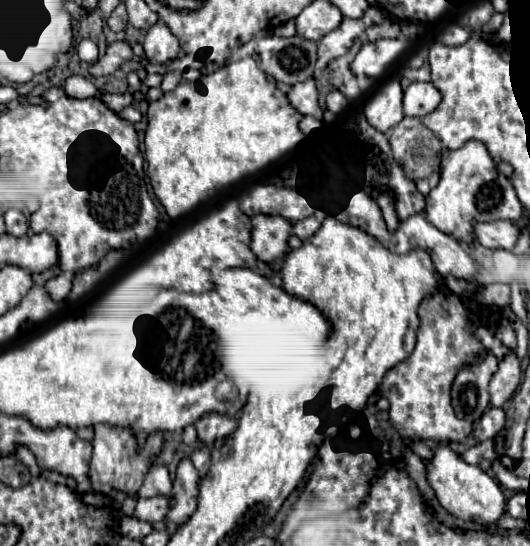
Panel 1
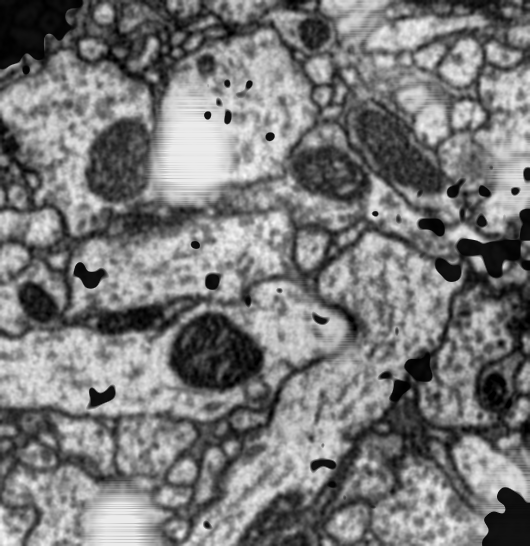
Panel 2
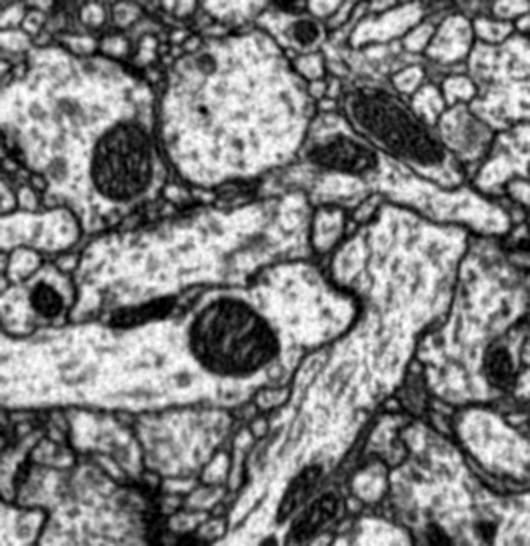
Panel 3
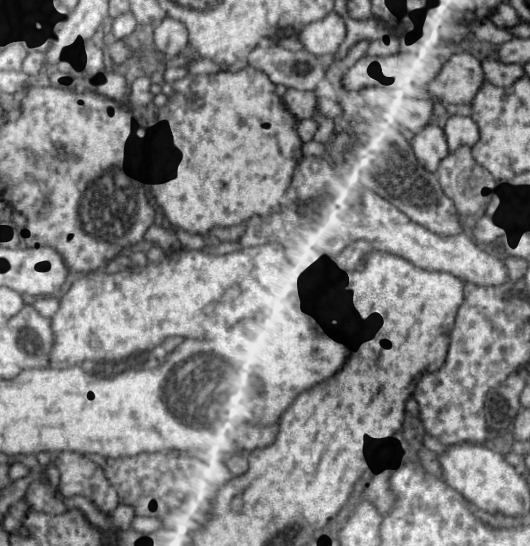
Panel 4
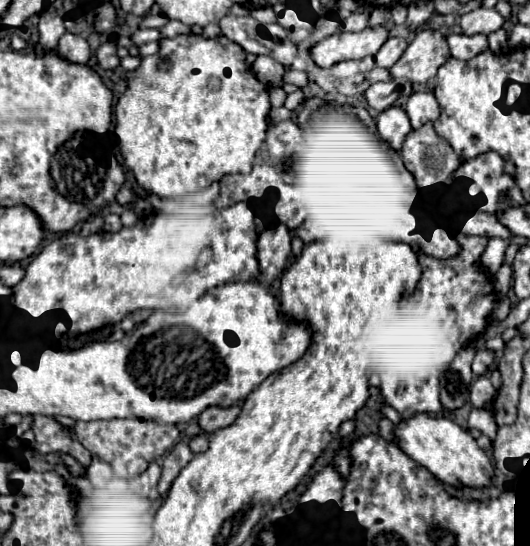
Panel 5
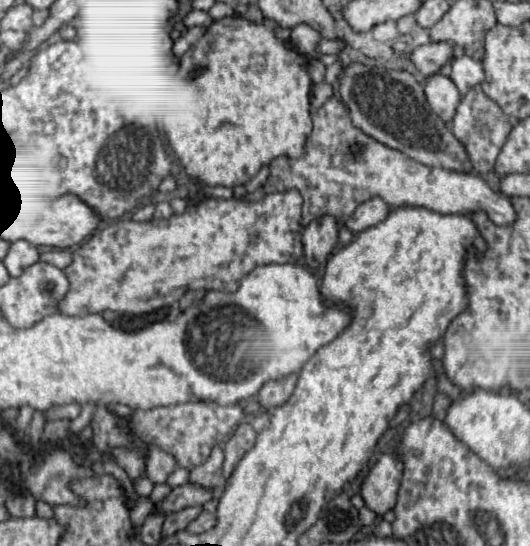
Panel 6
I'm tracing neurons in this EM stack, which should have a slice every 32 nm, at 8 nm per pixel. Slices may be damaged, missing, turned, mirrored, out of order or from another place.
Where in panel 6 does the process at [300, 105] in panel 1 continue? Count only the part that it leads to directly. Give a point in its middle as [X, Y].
[304, 38]

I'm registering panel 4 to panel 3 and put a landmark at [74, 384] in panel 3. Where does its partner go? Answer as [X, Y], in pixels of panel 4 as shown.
[62, 429]

